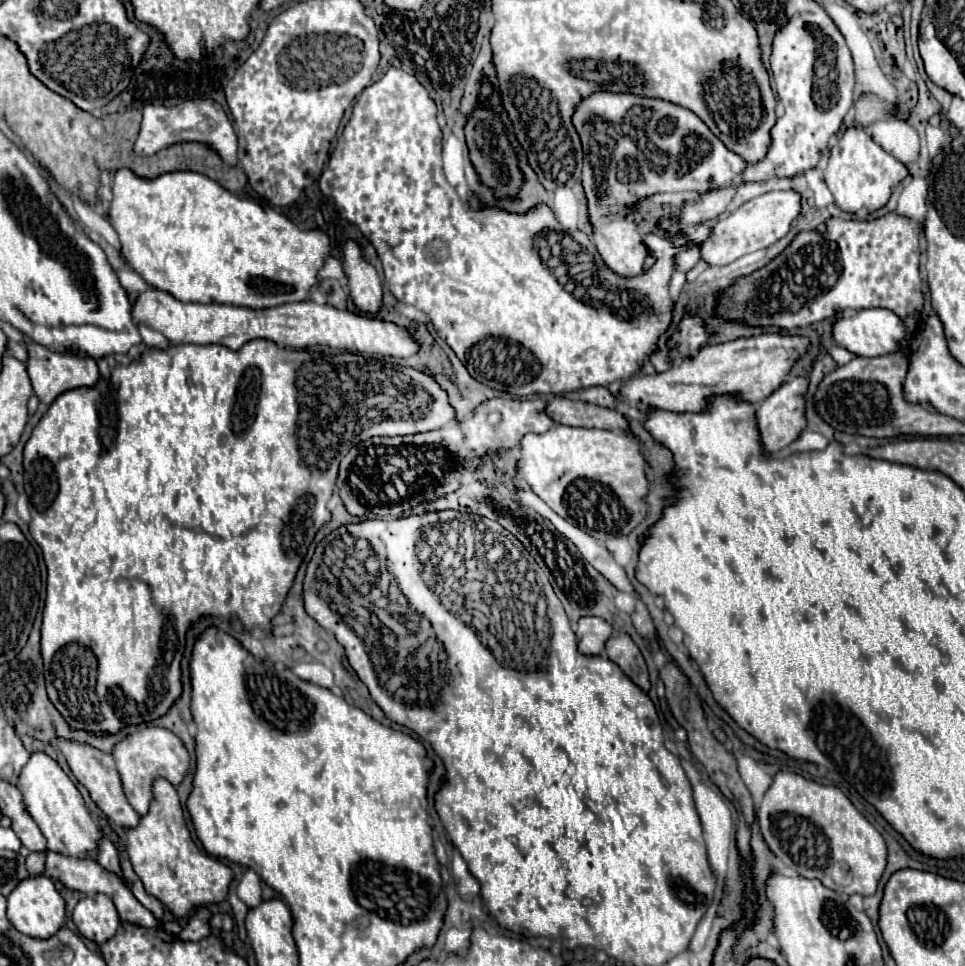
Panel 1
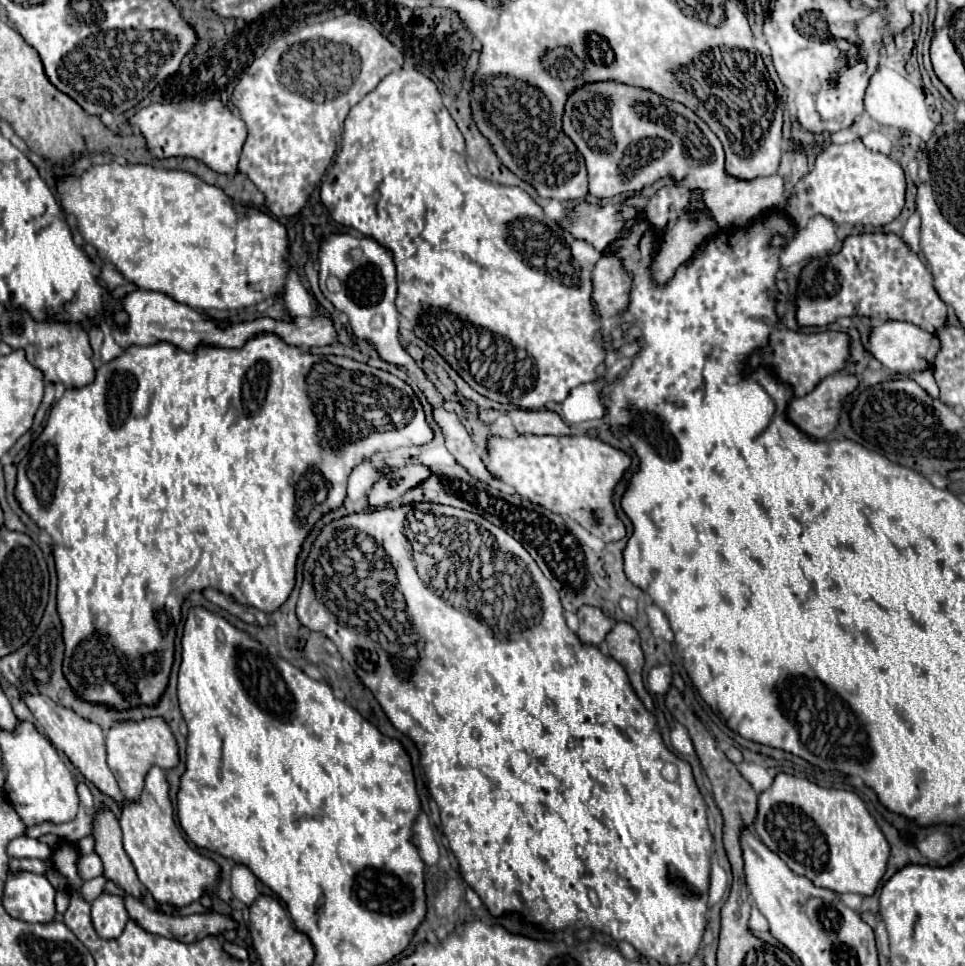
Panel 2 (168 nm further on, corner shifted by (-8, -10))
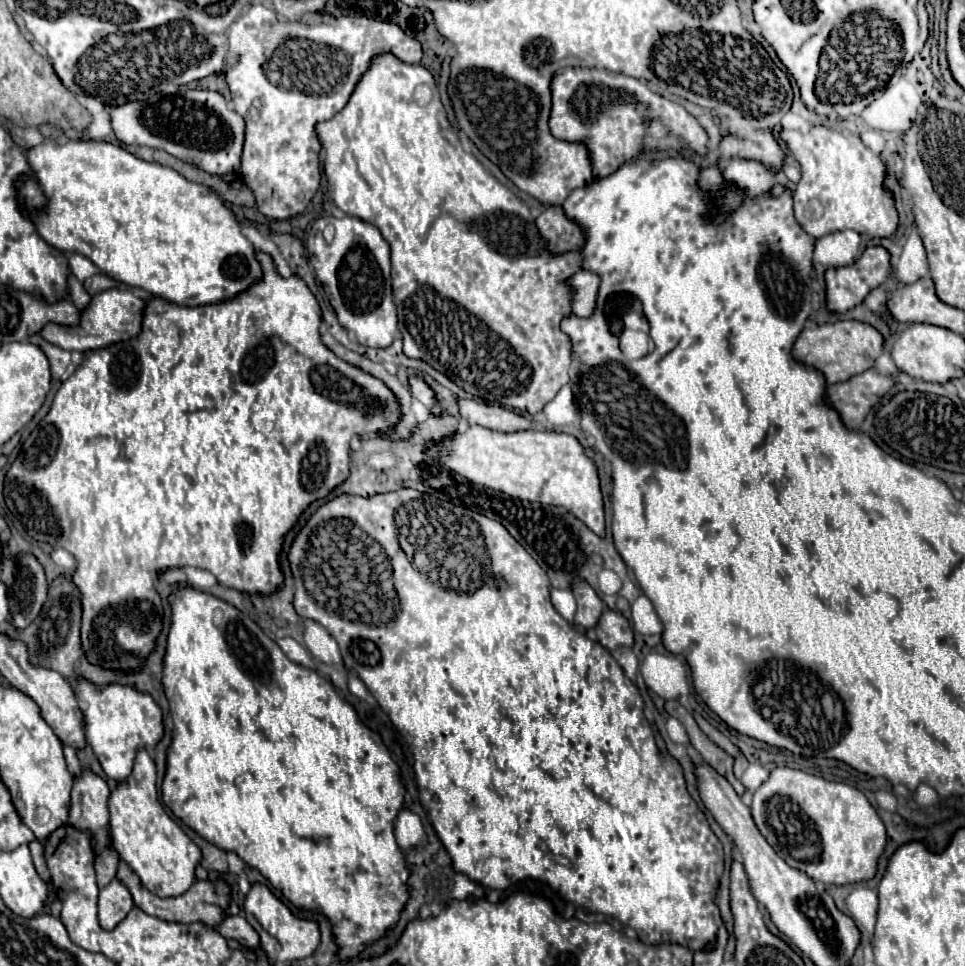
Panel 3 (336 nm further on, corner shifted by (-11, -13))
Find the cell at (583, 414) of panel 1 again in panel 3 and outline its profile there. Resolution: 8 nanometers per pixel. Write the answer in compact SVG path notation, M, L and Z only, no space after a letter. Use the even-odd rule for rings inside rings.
M458 400L458 404L460 404L462 418L468 420L468 424L472 426L476 424L476 426L484 426L490 430L506 432L506 434L534 428L532 420L502 406L492 406L492 404L474 402L474 400Z

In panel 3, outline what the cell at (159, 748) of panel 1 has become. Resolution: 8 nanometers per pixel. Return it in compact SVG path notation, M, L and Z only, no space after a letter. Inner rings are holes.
M78 680L76 696L80 704L88 704L88 708L84 710L88 744L100 760L106 776L114 782L124 782L134 768L136 752L142 748L154 748L164 736L160 706L152 700L152 696L142 694L134 688L112 684L98 692L86 680Z

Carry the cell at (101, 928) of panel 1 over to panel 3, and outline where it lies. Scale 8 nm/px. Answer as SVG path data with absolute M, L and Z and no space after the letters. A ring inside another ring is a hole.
M112 880L106 888L100 890L98 918L104 930L114 930L132 908L134 908L132 896L120 880Z

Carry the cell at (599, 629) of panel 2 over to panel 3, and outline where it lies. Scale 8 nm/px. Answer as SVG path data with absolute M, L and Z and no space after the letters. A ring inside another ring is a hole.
M578 584L578 588L572 588L572 594L576 596L578 602L578 612L574 616L574 622L584 630L594 628L604 612L604 602L588 584Z

